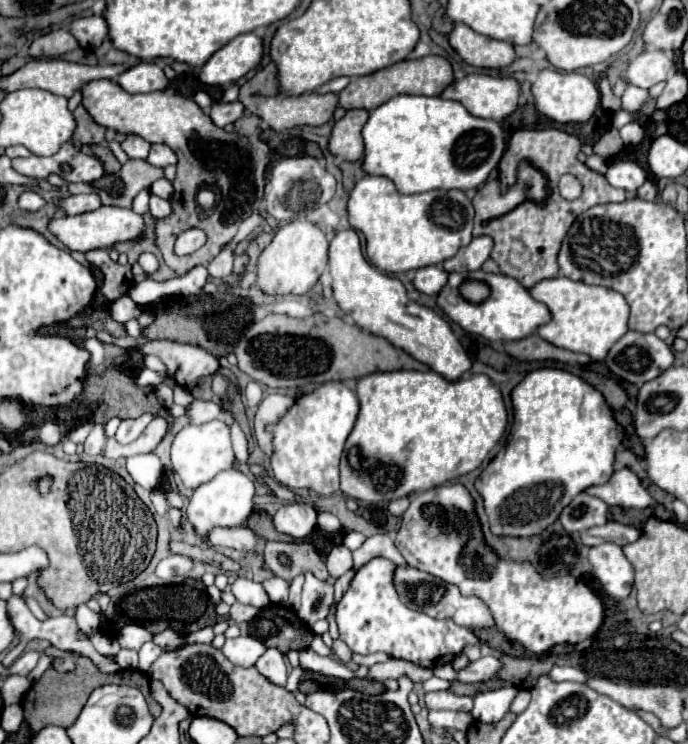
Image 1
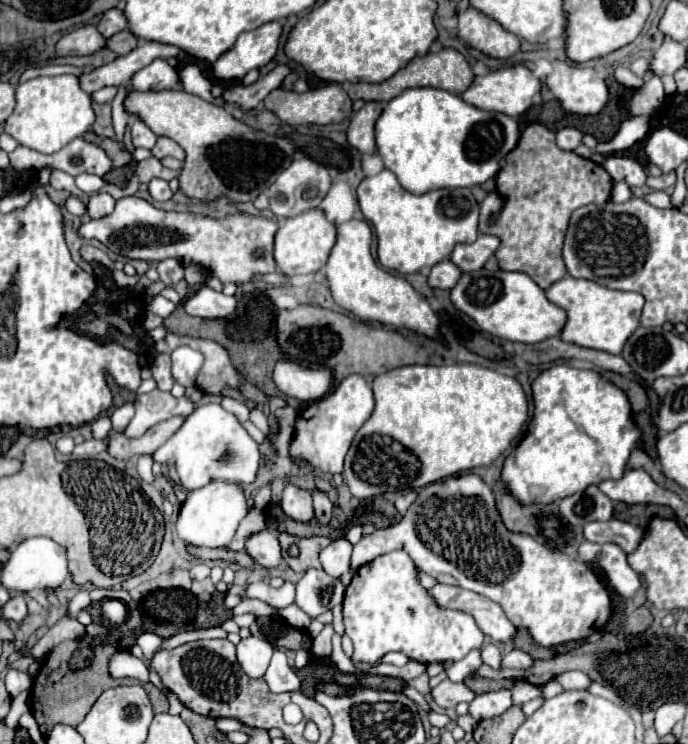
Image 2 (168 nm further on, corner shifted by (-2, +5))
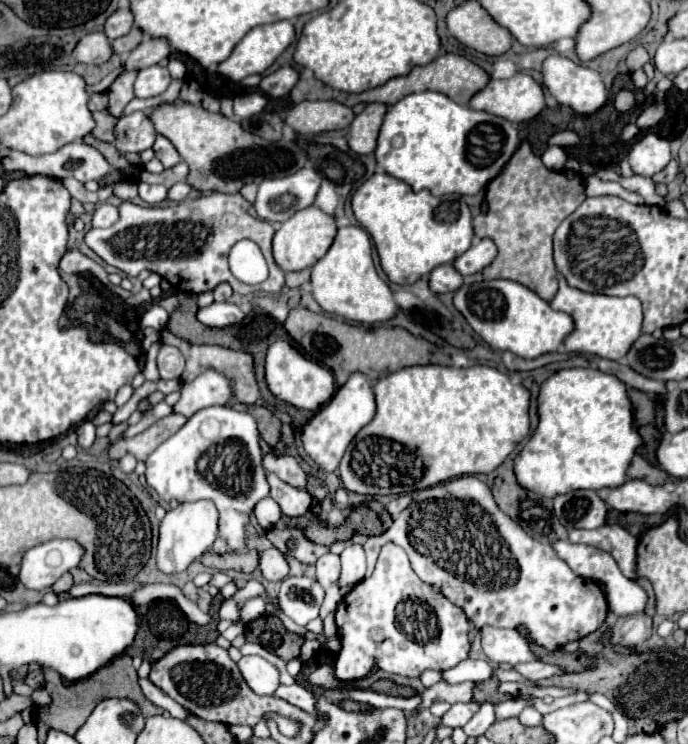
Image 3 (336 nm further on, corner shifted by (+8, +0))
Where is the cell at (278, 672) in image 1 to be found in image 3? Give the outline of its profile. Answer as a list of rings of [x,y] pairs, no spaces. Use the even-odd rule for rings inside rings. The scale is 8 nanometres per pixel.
[[[300,684],[280,686],[280,690],[276,690],[276,696],[286,700],[286,702],[290,702],[290,704],[294,704],[294,706],[298,706],[298,708],[302,708],[308,714],[318,716],[318,708],[316,708],[318,698],[310,690],[306,690],[304,686],[300,686]]]

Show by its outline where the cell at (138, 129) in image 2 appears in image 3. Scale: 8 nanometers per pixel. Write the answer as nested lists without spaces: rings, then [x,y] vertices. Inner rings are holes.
[[[134,112],[128,116],[122,116],[116,124],[116,142],[114,146],[126,154],[126,152],[142,152],[146,148],[152,148],[156,140],[156,130],[150,120],[148,112]]]

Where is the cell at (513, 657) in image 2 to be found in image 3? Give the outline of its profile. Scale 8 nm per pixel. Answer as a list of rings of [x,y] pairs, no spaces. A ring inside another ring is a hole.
[[[536,660],[536,662],[528,662],[528,664],[520,664],[516,666],[516,670],[530,678],[530,680],[542,680],[542,678],[554,678],[554,676],[562,676],[566,674],[562,668],[558,666],[552,666],[552,664],[546,664],[542,660]]]

